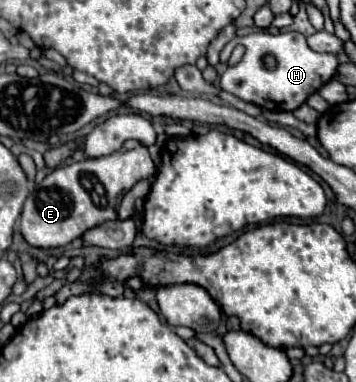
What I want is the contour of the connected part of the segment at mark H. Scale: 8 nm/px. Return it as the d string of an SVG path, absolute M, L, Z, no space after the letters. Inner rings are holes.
M255 31L251 35L235 37L233 45L235 43L241 43L245 47L245 55L237 65L227 67L227 71L221 75L221 89L269 111L277 111L283 107L285 111L295 111L299 105L307 101L311 93L315 93L319 87L323 87L323 83L333 79L335 69L339 65L333 53L311 51L311 47L305 41L305 35L301 33L287 31L281 35L269 35ZM267 55L275 57L275 69L265 67L263 57Z

